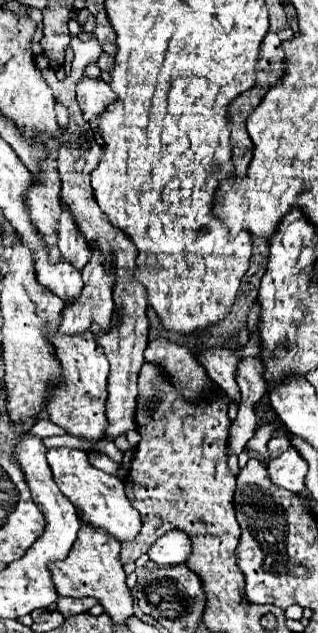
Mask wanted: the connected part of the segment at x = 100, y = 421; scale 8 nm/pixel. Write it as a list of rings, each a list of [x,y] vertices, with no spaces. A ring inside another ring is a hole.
[[[85,332],[81,336],[53,336],[53,346],[63,366],[63,382],[53,390],[53,400],[49,402],[49,420],[61,426],[67,434],[85,438],[89,442],[107,440],[107,380],[109,380],[109,362],[97,344],[95,334]]]

